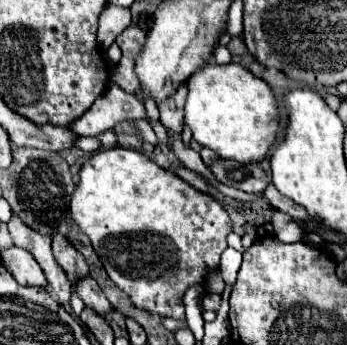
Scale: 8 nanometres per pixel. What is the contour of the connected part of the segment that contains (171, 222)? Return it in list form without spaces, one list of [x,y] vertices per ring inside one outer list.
[[[122,147],[96,151],[82,165],[70,211],[80,231],[90,237],[92,247],[114,285],[128,293],[136,307],[174,319],[184,319],[184,291],[194,283],[204,283],[206,277],[218,269],[220,255],[228,247],[226,235],[232,231],[228,213],[214,197],[200,193],[172,171],[158,167],[140,151]]]

